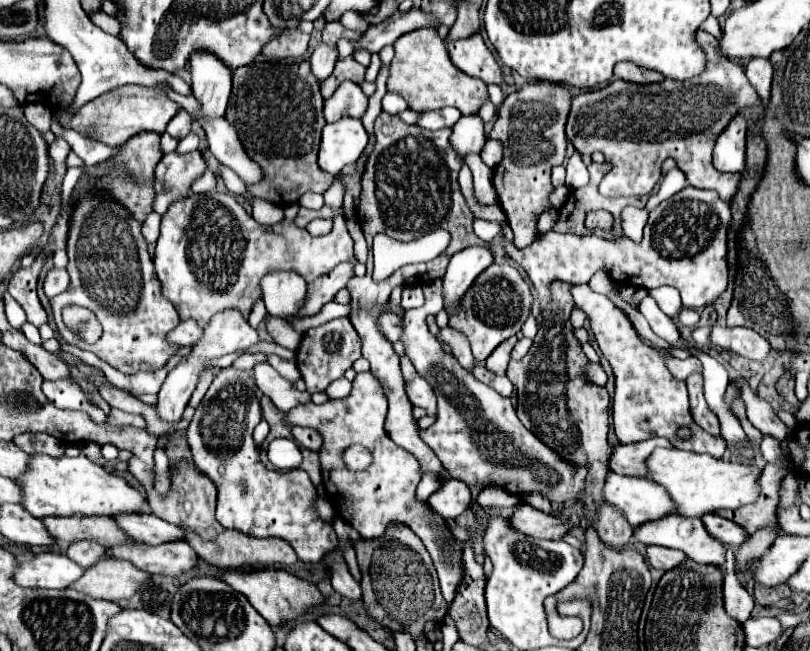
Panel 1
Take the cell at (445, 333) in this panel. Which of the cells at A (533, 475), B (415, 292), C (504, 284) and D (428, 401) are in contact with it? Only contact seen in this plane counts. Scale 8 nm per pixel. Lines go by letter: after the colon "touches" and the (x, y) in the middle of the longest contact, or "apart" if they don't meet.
A: touches (458, 362)
B: apart
C: touches (466, 337)
D: apart

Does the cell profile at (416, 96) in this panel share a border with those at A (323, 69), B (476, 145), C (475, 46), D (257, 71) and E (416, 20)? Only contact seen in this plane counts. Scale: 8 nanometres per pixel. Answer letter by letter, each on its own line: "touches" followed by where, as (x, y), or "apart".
A: apart
B: touches (470, 114)
C: touches (459, 68)
D: apart
E: touches (413, 30)

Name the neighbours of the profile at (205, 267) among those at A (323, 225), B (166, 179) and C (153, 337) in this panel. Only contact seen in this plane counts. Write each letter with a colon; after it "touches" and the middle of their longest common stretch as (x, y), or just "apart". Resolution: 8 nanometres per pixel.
A: touches (316, 235)
B: touches (174, 202)
C: touches (161, 291)

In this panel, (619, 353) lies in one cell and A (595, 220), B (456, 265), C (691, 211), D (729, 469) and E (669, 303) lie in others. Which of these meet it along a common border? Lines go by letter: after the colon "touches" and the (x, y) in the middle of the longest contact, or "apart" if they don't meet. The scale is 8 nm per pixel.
A: apart
B: apart
C: touches (579, 283)
D: touches (697, 452)
E: apart

